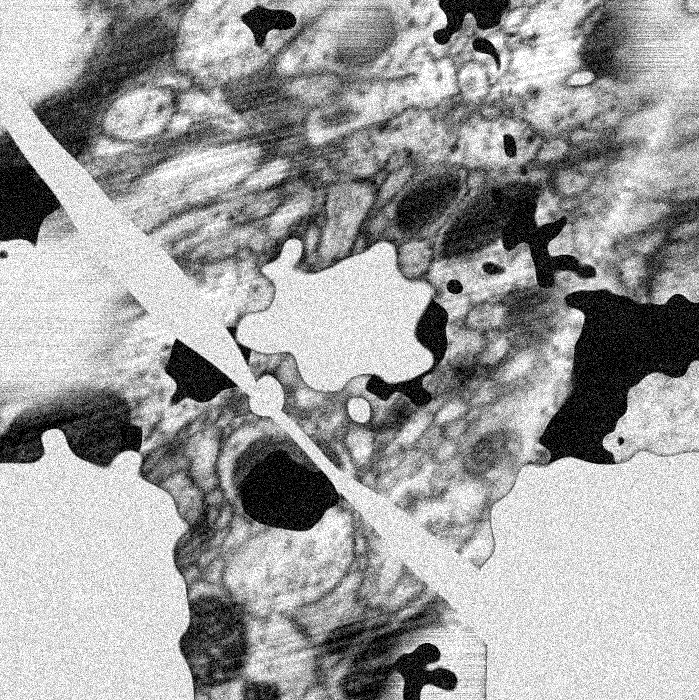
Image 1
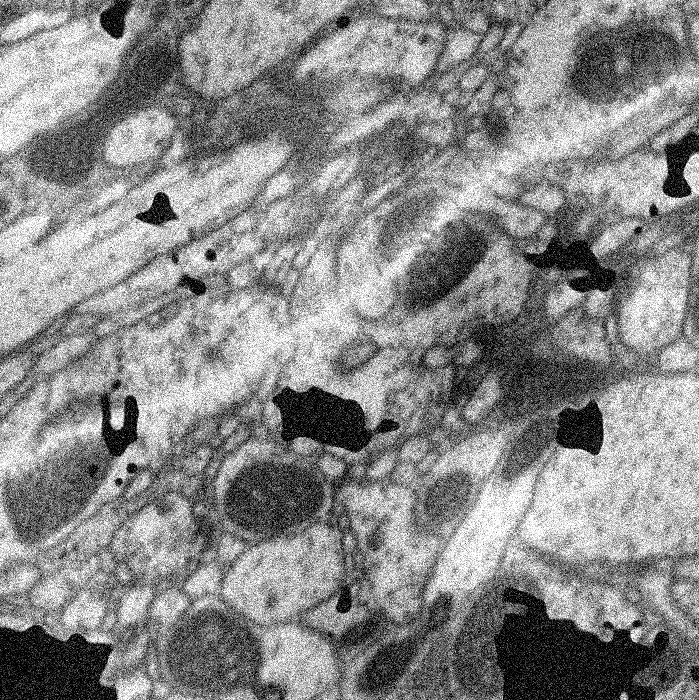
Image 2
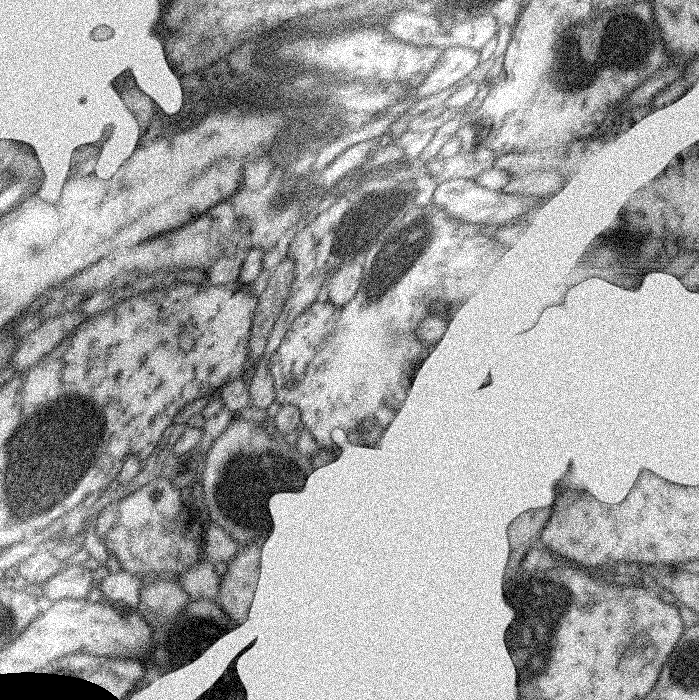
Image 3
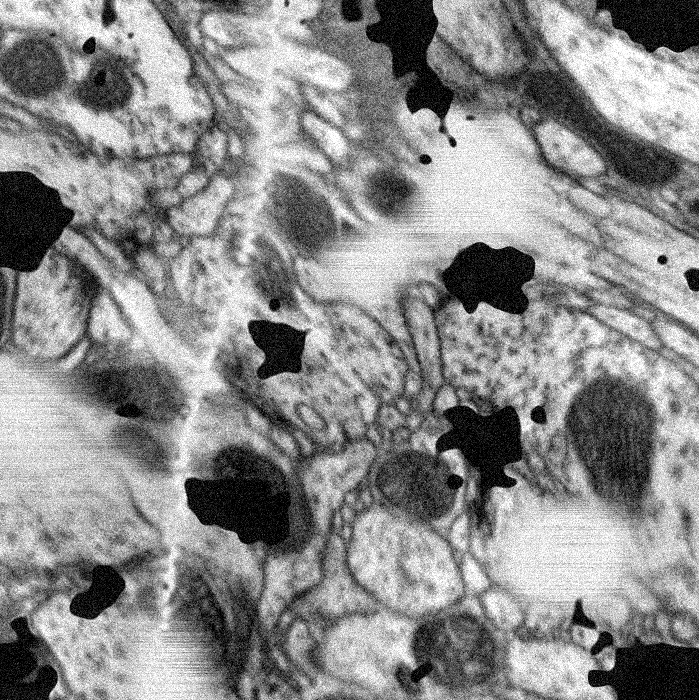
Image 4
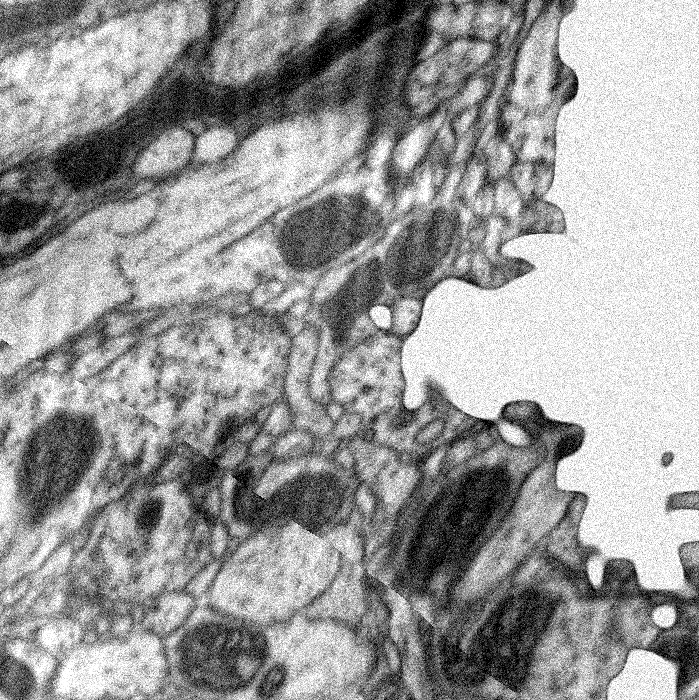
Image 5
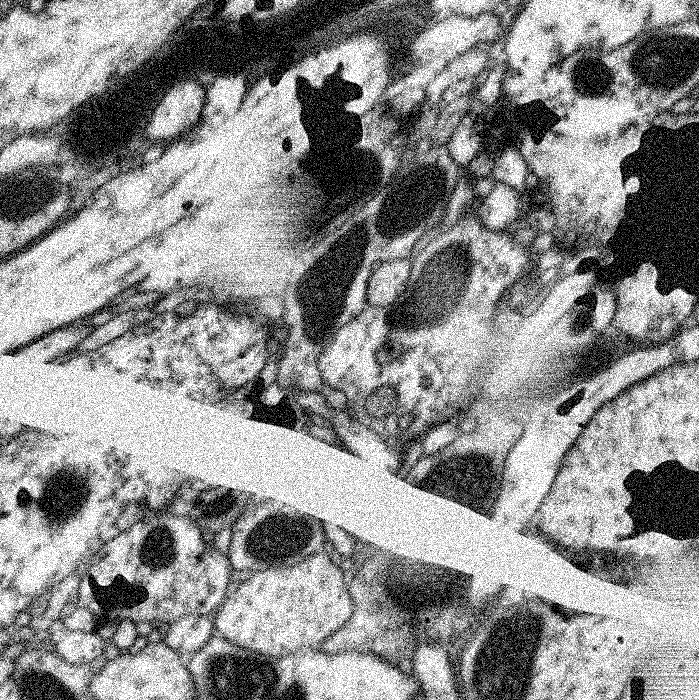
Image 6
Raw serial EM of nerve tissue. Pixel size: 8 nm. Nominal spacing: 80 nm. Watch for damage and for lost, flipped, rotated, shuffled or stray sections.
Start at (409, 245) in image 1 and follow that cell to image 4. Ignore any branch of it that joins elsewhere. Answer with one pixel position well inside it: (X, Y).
(318, 280)

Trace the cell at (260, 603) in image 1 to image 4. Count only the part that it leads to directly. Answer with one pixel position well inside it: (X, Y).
(411, 570)

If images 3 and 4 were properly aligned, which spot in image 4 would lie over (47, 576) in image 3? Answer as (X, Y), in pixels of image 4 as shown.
(607, 616)

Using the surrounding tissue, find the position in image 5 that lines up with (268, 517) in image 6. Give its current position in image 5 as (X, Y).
(293, 489)

